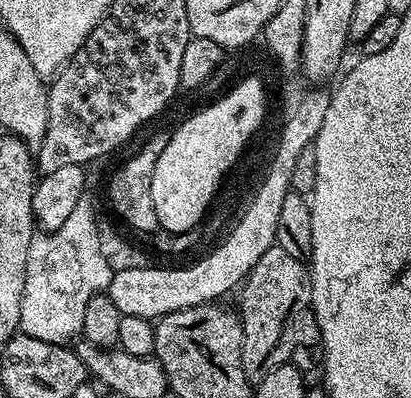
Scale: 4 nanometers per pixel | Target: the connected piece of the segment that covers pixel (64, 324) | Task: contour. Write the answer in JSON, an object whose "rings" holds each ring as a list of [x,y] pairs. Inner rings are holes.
{"rings":[[[87,198],[80,200],[59,229],[46,234],[37,234],[31,239],[18,329],[24,336],[41,338],[41,342],[71,342],[67,340],[82,333],[85,306],[89,298],[100,295],[112,282],[114,271],[101,253],[99,218],[98,215],[95,216],[95,210],[89,200]]]}

